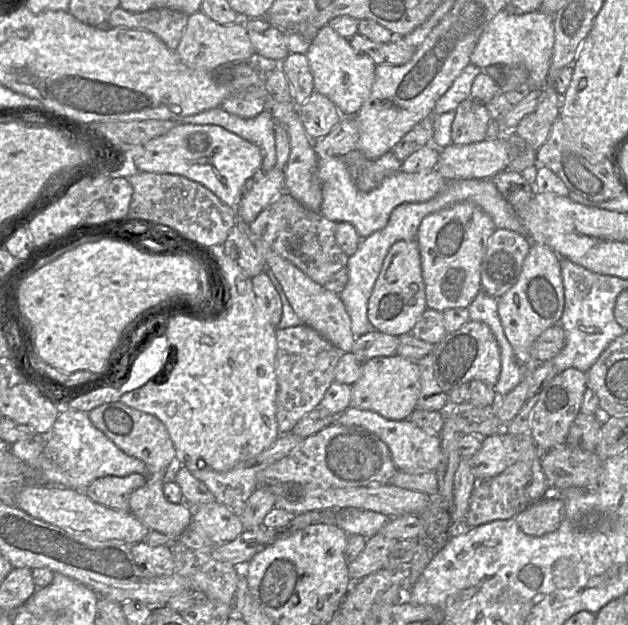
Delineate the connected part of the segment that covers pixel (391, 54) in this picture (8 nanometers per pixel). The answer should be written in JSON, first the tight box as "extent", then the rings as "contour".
{"extent":[349,33,417,65],"contour":[[[359,33],[349,41],[356,52],[369,56],[376,65],[404,65],[412,59],[417,49],[397,38],[388,43],[376,43]]]}

